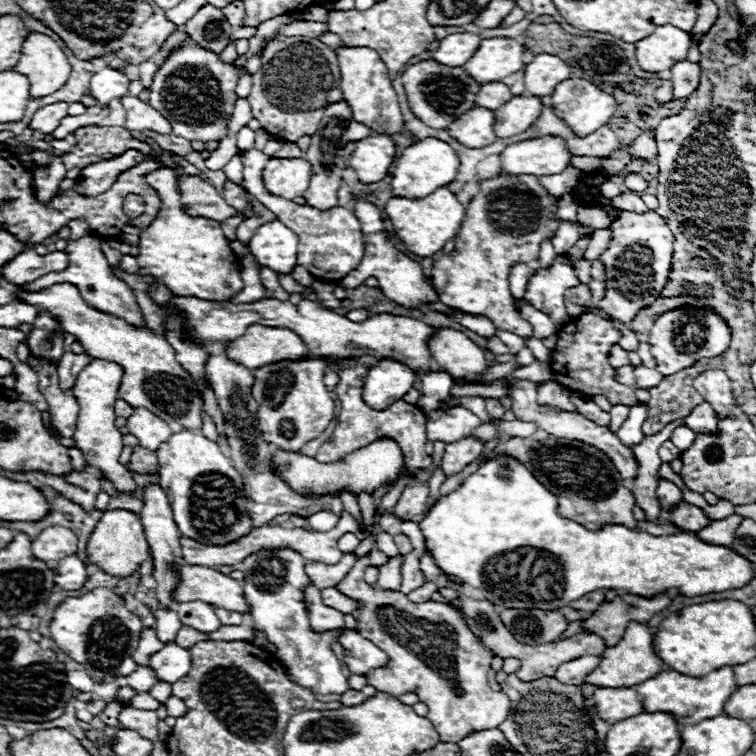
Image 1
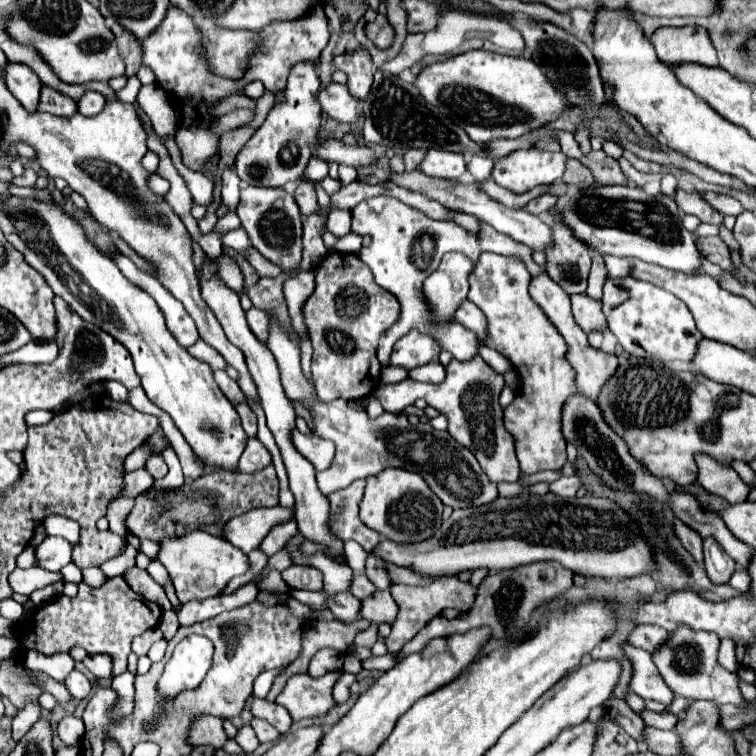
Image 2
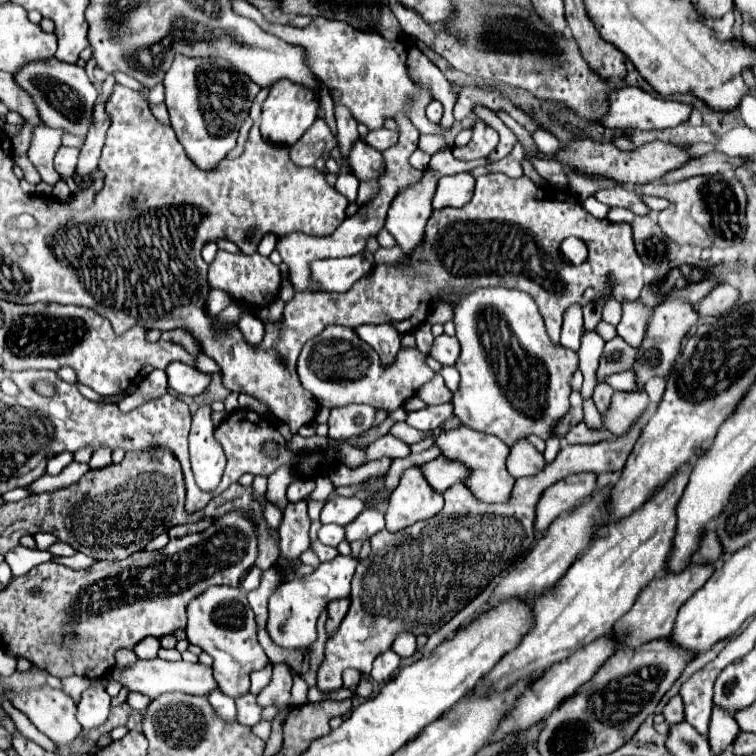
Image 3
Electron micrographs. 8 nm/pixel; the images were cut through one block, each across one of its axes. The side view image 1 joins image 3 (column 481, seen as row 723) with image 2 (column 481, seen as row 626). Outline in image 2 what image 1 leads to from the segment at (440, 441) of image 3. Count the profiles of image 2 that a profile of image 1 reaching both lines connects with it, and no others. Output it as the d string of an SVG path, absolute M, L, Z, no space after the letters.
M474 356L468 362L452 360L446 366L446 378L440 384L420 384L406 378L398 384L380 386L376 390L376 398L386 412L402 412L416 398L426 400L428 406L436 408L448 418L448 434L476 456L490 482L518 482L520 468L516 464L514 438L504 428L502 406L499 404L504 384L501 374L497 374L480 356Z

